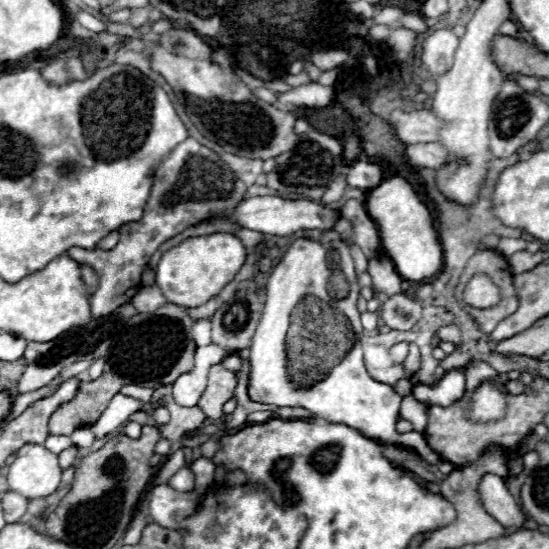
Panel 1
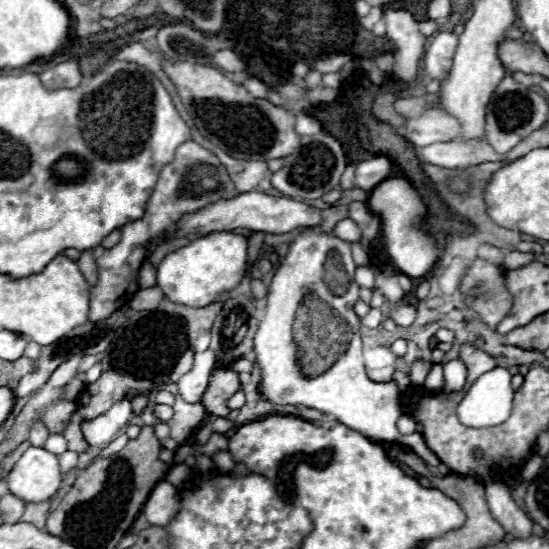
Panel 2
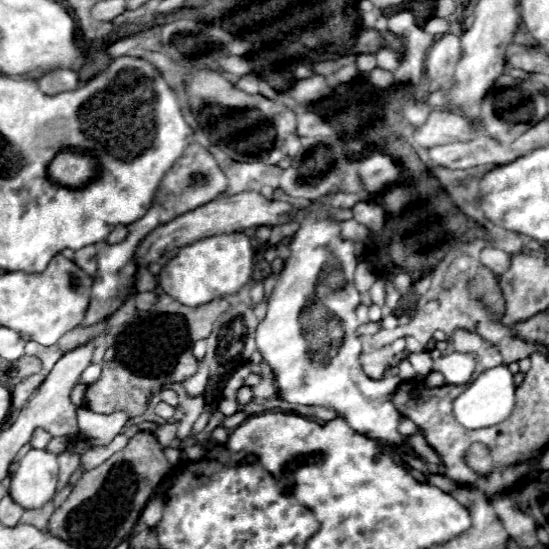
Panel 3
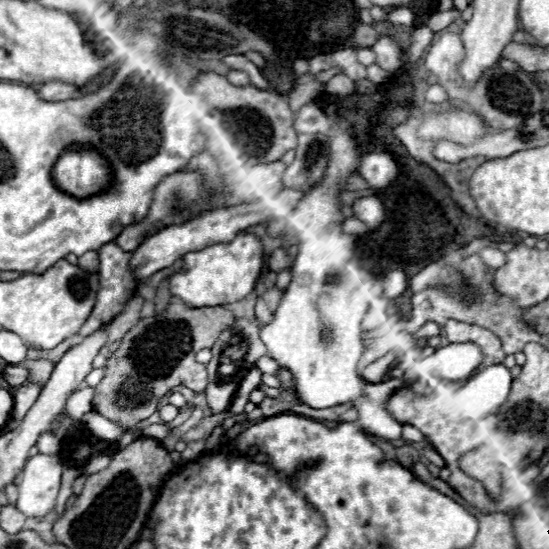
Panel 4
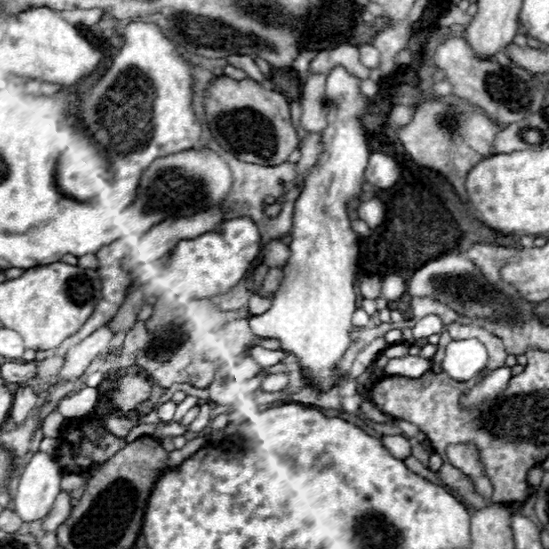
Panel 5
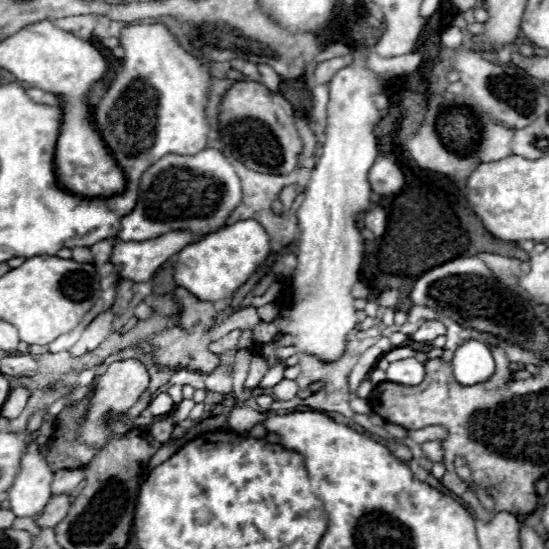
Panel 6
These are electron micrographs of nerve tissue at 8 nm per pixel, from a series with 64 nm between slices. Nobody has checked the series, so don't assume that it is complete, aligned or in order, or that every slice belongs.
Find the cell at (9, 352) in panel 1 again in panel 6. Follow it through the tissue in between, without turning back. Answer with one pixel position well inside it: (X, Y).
(3, 336)

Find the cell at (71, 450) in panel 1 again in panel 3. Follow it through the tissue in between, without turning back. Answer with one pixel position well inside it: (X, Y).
(68, 463)

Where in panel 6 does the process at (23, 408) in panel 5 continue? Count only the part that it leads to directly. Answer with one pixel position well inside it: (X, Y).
(16, 403)

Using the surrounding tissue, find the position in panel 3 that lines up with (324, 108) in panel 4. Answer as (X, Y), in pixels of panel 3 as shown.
(328, 113)

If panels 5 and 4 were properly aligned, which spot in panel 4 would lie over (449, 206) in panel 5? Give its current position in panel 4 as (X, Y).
(449, 207)

